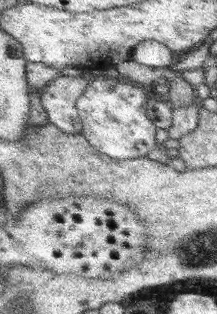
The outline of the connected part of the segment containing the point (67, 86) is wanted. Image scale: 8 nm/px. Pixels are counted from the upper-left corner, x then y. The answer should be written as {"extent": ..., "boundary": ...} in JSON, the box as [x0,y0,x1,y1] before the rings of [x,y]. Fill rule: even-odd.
{"extent":[40,75,90,134],"boundary":[[[61,75],[52,80],[40,93],[49,121],[63,132],[79,134],[84,132],[78,100],[90,81],[80,76]]]}

